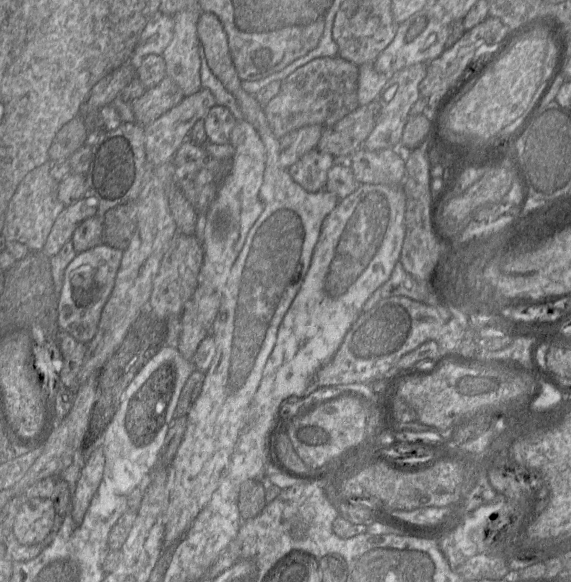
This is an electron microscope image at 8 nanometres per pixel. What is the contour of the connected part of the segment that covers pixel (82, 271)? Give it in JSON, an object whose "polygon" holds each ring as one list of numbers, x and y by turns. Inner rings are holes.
{"polygon":[[100,243,77,253,64,271,58,301,58,326,77,341,88,344,96,334,104,305,106,304,118,271,123,251]]}

